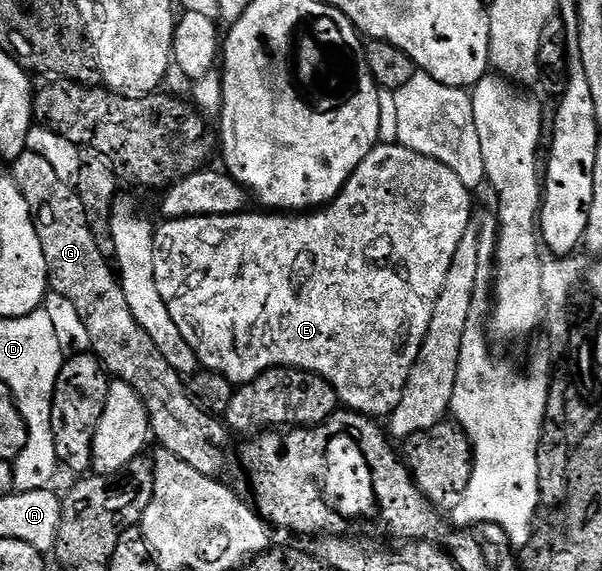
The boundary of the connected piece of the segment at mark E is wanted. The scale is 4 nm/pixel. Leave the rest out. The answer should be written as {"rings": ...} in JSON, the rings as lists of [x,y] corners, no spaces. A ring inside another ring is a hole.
{"rings":[[[379,144],[372,152],[368,152],[368,156],[364,156],[364,160],[360,160],[341,192],[331,202],[313,212],[243,212],[228,216],[196,216],[163,221],[163,226],[159,225],[154,232],[156,288],[160,288],[160,296],[170,300],[168,312],[172,312],[176,328],[180,328],[180,336],[188,340],[205,369],[222,374],[235,384],[251,382],[253,378],[259,378],[265,370],[275,368],[306,370],[309,374],[328,380],[345,409],[382,420],[394,413],[404,396],[410,370],[422,351],[428,324],[432,324],[436,300],[444,288],[448,268],[452,268],[452,256],[456,256],[456,248],[460,248],[464,232],[471,229],[470,197],[472,191],[464,188],[464,180],[460,180],[460,176],[456,176],[456,172],[452,172],[448,164],[440,164],[440,160],[432,160],[420,152],[412,152],[407,146]],[[174,298],[202,298],[202,314],[198,314],[196,303],[176,302]]]}

